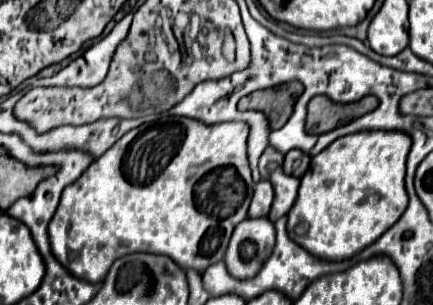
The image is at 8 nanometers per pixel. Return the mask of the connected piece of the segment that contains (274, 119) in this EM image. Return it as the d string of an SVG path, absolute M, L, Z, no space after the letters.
M280 84L276 88L266 88L244 96L238 102L238 110L260 110L270 118L272 130L282 128L294 112L298 90L294 84Z

